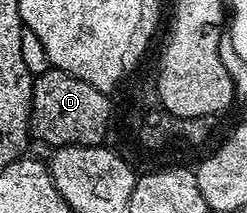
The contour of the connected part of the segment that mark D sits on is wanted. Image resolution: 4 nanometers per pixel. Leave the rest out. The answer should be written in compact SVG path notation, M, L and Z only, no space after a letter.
M54 67L35 77L31 100L30 136L50 147L60 145L103 145L111 125L111 100L108 94L89 87L85 79L77 79Z

